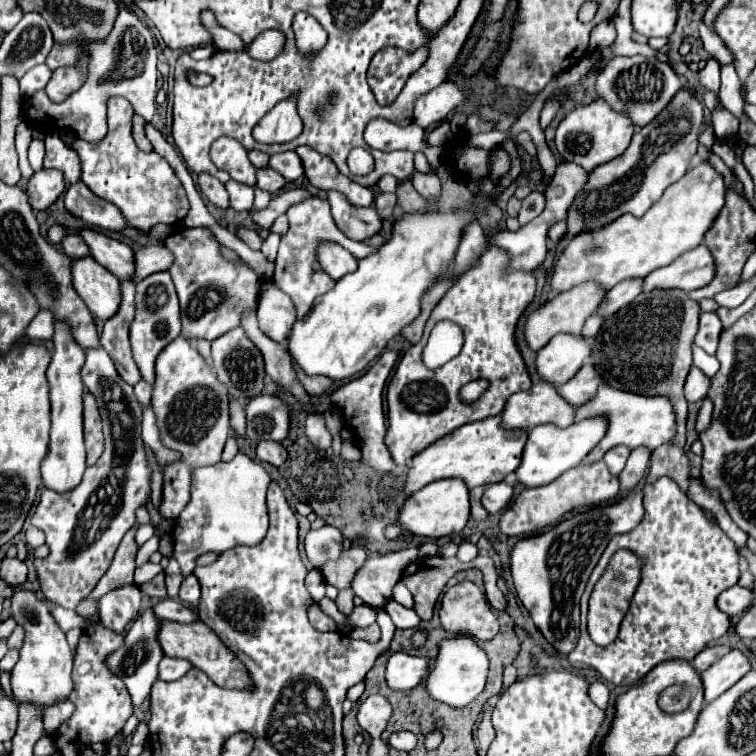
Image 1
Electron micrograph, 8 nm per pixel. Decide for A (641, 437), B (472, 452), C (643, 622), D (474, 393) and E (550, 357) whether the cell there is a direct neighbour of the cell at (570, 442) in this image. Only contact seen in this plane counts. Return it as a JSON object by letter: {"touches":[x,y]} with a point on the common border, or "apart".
{"A":{"touches":[604,434]},"B":{"touches":[522,452]},"C":"apart","D":"apart","E":"apart"}

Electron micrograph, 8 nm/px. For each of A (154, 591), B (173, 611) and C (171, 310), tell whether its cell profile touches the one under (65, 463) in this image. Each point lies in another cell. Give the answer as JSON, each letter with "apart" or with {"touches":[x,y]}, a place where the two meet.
{"A":"apart","B":"apart","C":"apart"}

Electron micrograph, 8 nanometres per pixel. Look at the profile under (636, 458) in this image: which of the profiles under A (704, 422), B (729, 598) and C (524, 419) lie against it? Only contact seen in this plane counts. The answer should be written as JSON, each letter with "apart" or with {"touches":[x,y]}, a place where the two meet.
{"A":"apart","B":"apart","C":"apart"}

